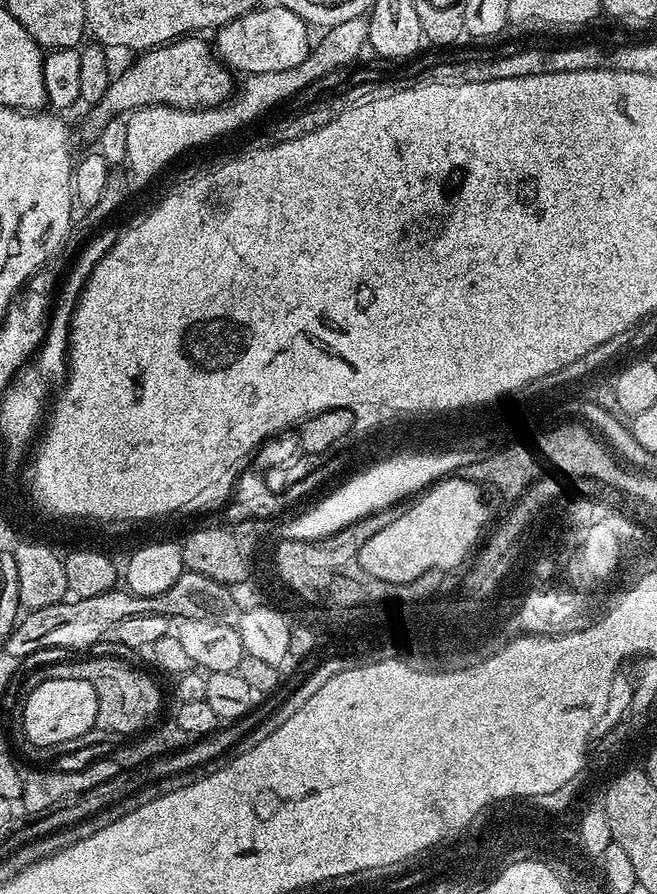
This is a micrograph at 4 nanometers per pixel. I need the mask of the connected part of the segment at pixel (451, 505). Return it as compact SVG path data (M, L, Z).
M464 478L441 479L412 502L401 516L393 515L391 522L382 526L382 530L378 530L374 538L365 542L360 551L360 561L364 569L389 586L416 580L422 574L434 572L435 567L440 564L456 564L456 560L464 556L464 548L472 544L472 536L478 535L480 524L484 524L484 516L479 516L476 512L476 492Z

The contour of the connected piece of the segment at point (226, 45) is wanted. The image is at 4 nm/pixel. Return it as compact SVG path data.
M272 2L269 8L257 6L245 16L234 18L215 33L214 48L229 69L241 68L244 74L257 72L277 72L297 68L306 62L314 47L313 37L308 37L309 25L303 18L286 10L279 2Z

